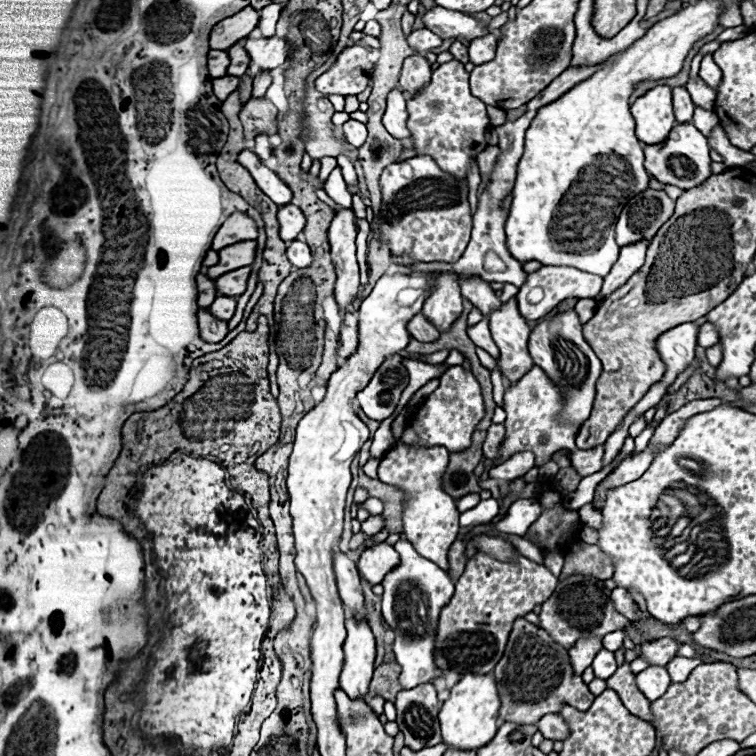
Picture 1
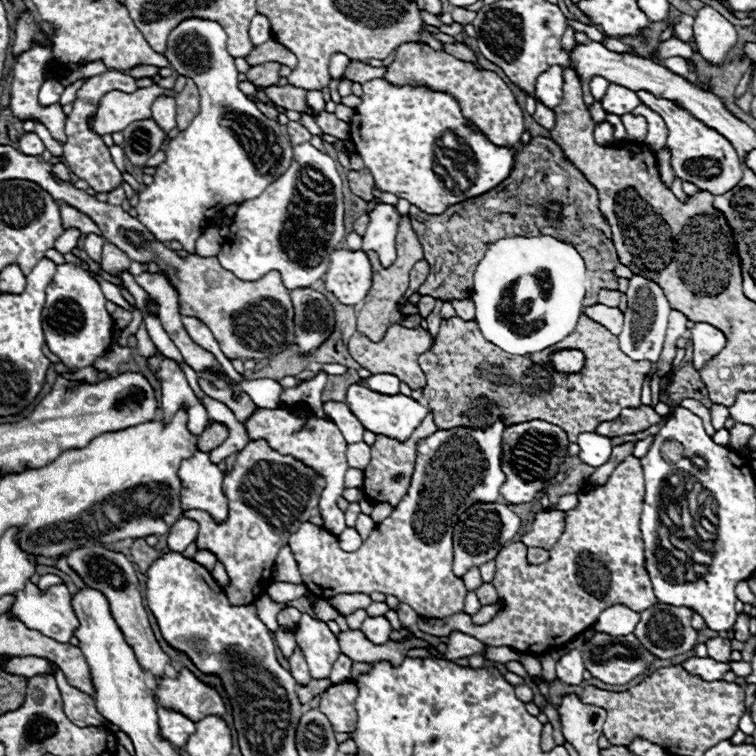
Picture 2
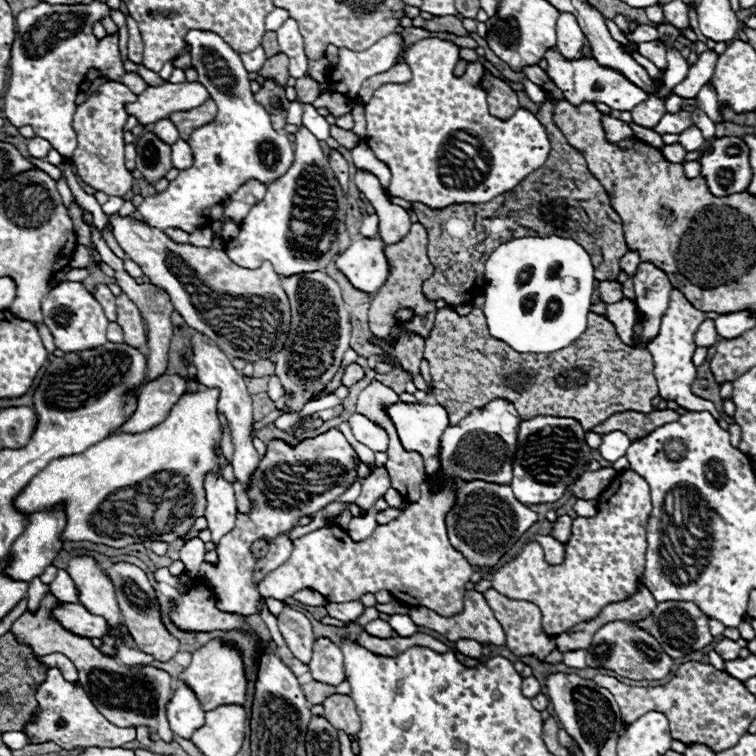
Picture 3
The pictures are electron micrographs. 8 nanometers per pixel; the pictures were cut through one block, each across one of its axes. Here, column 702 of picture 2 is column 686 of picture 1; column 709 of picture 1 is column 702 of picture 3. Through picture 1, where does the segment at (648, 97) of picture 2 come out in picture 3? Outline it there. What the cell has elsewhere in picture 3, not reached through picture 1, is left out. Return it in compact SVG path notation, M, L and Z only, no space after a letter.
M722 136L706 142L704 150L708 148L712 148L712 152L704 152L698 162L702 166L700 176L706 180L712 194L730 196L744 192L752 178L748 146L736 136Z

